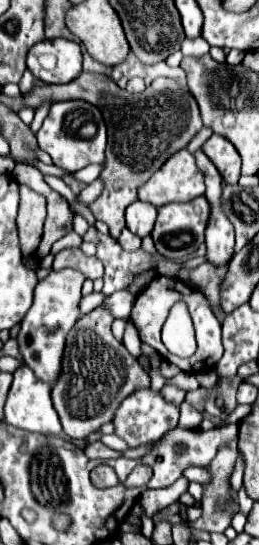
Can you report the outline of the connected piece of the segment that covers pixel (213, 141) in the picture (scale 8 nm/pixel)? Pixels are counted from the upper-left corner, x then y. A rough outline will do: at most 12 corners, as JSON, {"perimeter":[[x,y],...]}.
{"perimeter":[[211,135],[201,149],[219,169],[235,185],[241,157],[233,143]]}

